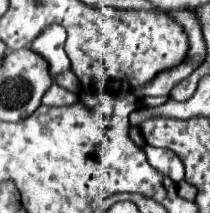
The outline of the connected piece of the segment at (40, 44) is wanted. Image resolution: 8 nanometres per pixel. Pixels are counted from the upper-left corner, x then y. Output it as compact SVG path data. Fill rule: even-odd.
M58 24L46 28L32 44L32 52L40 54L48 66L50 66L50 76L56 78L58 74L70 70L70 60L64 52L64 40L66 40L66 32L64 28L60 28Z

